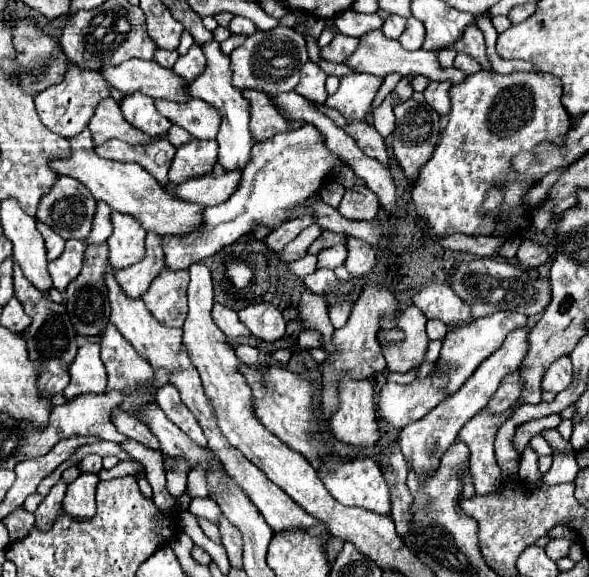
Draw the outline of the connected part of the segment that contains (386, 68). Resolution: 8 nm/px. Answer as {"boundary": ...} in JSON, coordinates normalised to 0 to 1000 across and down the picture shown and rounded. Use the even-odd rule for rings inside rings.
{"boundary":[[[630,52],[630,55],[616,59],[610,66],[606,87],[596,94],[596,101],[586,101],[582,111],[596,114],[603,125],[623,125],[623,128],[637,128],[637,132],[657,132],[664,125],[677,125],[684,132],[715,128],[715,132],[725,132],[728,139],[739,139],[739,142],[762,139],[769,146],[779,146],[779,142],[789,139],[789,128],[783,121],[776,121],[776,118],[749,118],[739,90],[728,90],[728,87],[718,87],[718,83],[705,87],[705,90],[684,87],[674,69],[654,66],[654,59],[647,59],[647,52]]]}

